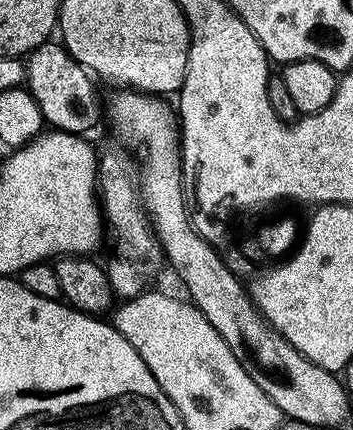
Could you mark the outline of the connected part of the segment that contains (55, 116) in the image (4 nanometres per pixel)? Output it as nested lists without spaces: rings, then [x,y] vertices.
[[[47,41],[35,47],[25,62],[26,89],[41,109],[43,120],[55,130],[87,134],[100,119],[100,103],[94,96],[93,78],[75,62],[59,42]]]

